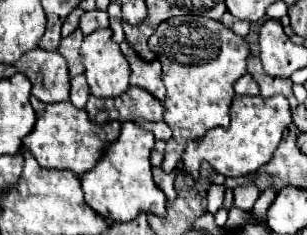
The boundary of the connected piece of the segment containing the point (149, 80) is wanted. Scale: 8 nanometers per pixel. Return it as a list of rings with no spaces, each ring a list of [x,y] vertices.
[[[125,41],[121,43],[121,51],[129,61],[131,67],[131,85],[147,89],[151,95],[155,95],[159,101],[165,99],[165,87],[161,81],[161,63],[159,59],[147,63],[143,61]]]

